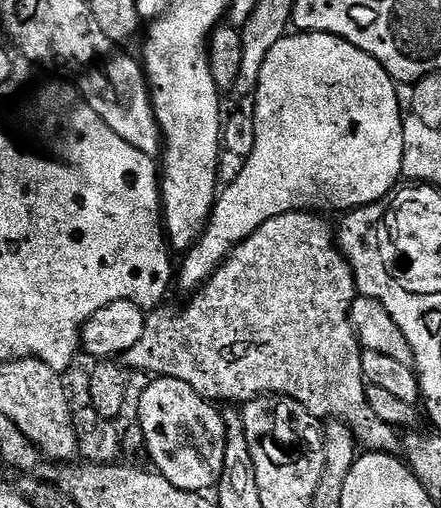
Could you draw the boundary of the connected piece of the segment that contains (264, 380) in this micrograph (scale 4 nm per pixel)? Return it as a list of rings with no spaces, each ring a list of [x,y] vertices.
[[[293,211],[284,213],[280,217],[272,217],[272,221],[264,221],[264,225],[260,225],[260,229],[256,229],[256,233],[252,233],[252,237],[248,237],[240,246],[236,247],[232,254],[219,265],[213,277],[203,287],[193,292],[191,299],[194,300],[183,311],[173,311],[172,308],[166,307],[167,305],[151,310],[147,314],[144,334],[140,336],[140,341],[136,341],[136,345],[132,345],[132,349],[128,349],[120,356],[121,362],[131,372],[143,371],[146,377],[184,381],[184,385],[192,385],[192,389],[196,389],[196,393],[200,393],[211,401],[219,401],[218,399],[249,401],[257,399],[259,395],[286,395],[300,405],[304,405],[304,409],[308,409],[308,413],[312,413],[320,421],[330,420],[348,425],[348,429],[352,429],[355,439],[367,452],[397,452],[400,447],[399,432],[395,428],[389,427],[384,421],[380,421],[380,417],[376,417],[376,413],[372,413],[372,407],[368,405],[366,397],[368,384],[362,375],[364,348],[358,342],[356,333],[350,324],[350,310],[358,295],[358,287],[354,283],[354,270],[350,268],[350,262],[342,256],[342,249],[336,242],[335,228],[332,223],[330,227],[330,223],[326,219],[329,218],[313,211]]]

